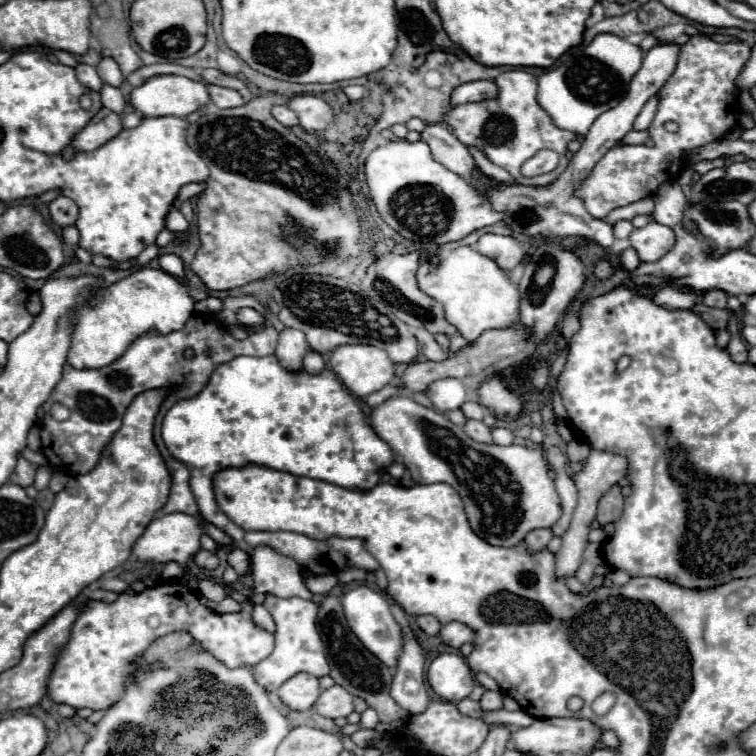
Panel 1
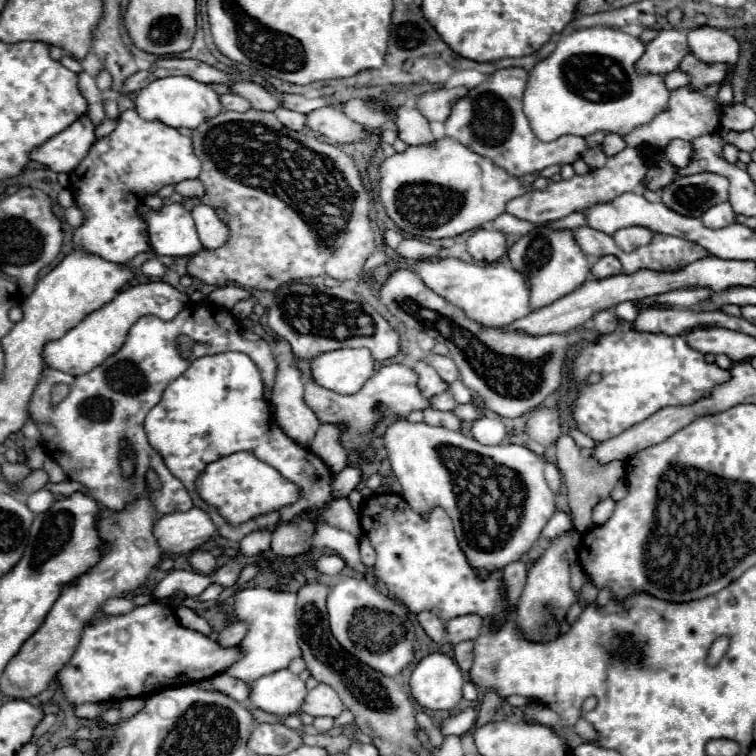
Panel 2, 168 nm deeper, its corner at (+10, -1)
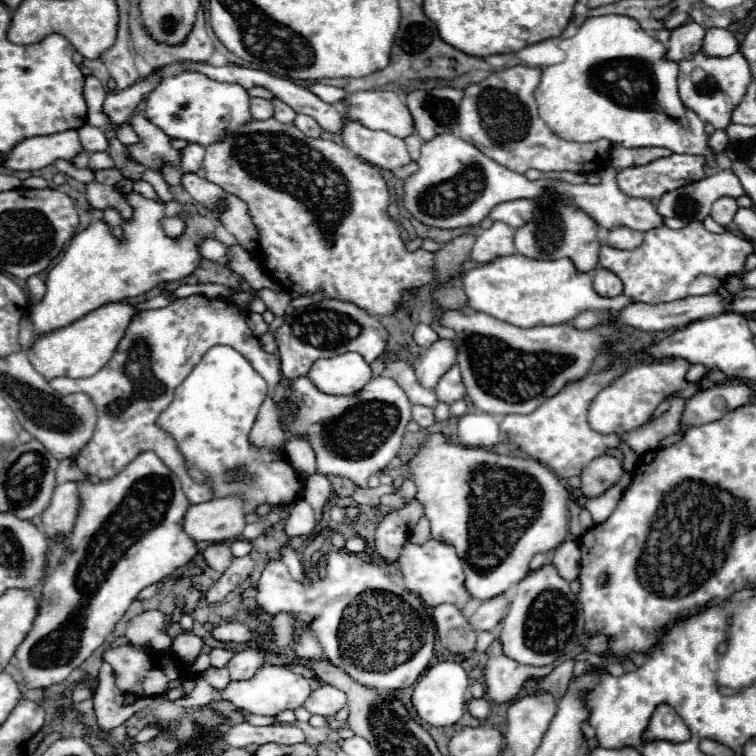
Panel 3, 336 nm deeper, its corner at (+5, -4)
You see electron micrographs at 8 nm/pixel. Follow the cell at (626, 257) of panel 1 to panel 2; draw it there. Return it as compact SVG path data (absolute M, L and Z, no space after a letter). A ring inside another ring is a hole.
M604 255L604 257L596 259L592 265L592 277L596 277L596 279L606 279L606 277L612 277L618 273L622 273L622 263L614 255Z

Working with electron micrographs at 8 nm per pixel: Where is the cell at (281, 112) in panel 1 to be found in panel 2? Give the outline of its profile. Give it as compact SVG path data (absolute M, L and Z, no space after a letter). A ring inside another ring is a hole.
M278 107L278 109L274 111L274 115L276 115L276 117L280 119L280 123L284 123L288 129L294 129L294 131L302 131L302 129L304 129L304 115L302 115L302 113L296 113L296 111Z

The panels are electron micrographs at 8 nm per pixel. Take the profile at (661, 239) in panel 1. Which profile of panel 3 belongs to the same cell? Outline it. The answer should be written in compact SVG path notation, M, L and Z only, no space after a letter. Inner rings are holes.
M617 226L609 230L605 236L605 244L619 250L633 250L641 246L641 242L643 242L643 234L637 230L629 230L627 226Z

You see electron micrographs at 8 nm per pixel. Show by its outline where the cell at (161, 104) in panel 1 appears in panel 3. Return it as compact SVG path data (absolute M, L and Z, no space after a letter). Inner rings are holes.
M179 72L173 78L163 78L155 90L145 98L147 118L159 126L169 138L181 138L201 146L209 146L225 138L225 134L237 130L245 122L251 122L249 94L241 84L217 82L201 72Z

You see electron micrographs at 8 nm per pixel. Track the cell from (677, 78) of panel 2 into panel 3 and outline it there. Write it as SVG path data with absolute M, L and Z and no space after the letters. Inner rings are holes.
M697 52L691 60L679 62L679 96L687 108L691 108L703 122L711 122L715 128L727 128L731 122L731 112L745 96L745 90L751 82L749 62L741 52L731 56L707 56Z

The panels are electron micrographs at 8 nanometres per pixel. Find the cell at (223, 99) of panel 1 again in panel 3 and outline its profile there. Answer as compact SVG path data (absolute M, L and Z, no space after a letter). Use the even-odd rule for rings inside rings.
M251 98L251 114L255 120L267 120L273 116L273 102L265 98Z

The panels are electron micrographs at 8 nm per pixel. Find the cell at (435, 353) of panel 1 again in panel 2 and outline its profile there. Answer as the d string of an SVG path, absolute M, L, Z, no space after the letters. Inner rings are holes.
M428 353L428 355L424 357L424 361L426 361L428 365L432 365L446 383L452 383L454 379L458 379L458 367L456 367L456 363L452 361L452 357L442 357L442 355Z

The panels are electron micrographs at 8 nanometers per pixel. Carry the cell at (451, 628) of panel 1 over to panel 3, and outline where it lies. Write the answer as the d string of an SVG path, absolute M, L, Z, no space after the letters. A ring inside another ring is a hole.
M497 596L491 600L485 600L477 612L469 618L475 630L495 630L497 624L505 618L505 612L509 608L509 596Z

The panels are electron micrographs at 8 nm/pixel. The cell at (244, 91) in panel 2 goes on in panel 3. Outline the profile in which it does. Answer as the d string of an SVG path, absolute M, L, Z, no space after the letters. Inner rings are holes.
M273 100L273 104L275 104L275 120L283 124L293 124L297 112L291 106L285 106L281 100Z

